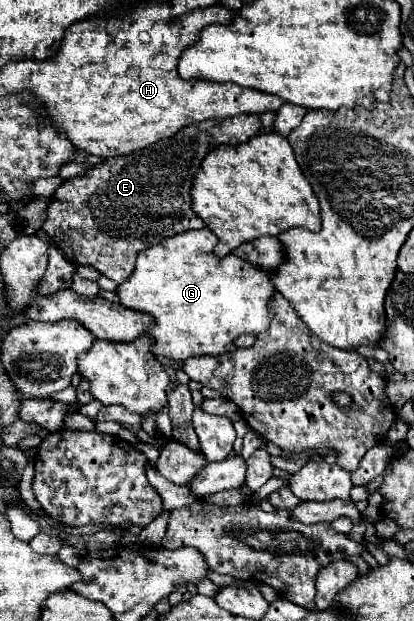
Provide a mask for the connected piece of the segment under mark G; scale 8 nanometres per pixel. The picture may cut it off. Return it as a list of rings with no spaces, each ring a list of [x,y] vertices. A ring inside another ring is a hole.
[[[207,229],[199,231],[183,231],[165,239],[137,255],[133,275],[117,285],[115,295],[119,297],[119,305],[125,309],[149,315],[153,323],[147,327],[147,333],[155,339],[151,345],[151,353],[155,357],[163,355],[173,361],[185,361],[187,357],[197,355],[219,355],[231,349],[231,343],[243,333],[263,333],[267,329],[267,321],[271,321],[269,303],[275,287],[271,285],[271,271],[253,269],[247,261],[227,255],[223,259],[215,257],[213,247],[217,237]]]

